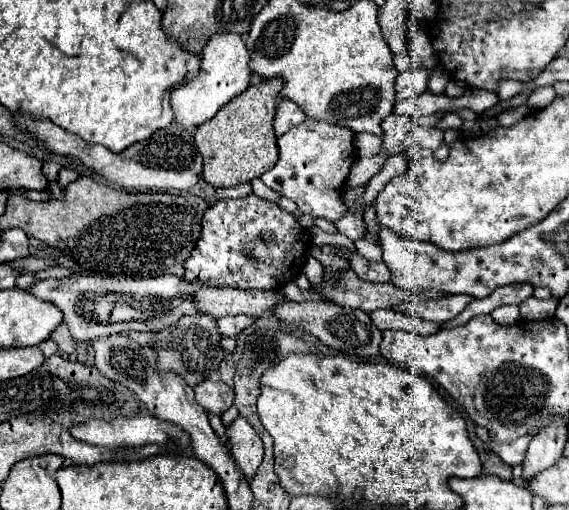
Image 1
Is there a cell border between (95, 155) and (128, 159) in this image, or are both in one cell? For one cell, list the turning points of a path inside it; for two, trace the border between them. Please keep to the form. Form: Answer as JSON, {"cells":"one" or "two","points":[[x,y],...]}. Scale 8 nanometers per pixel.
{"cells":"one","points":[[113,158]]}

